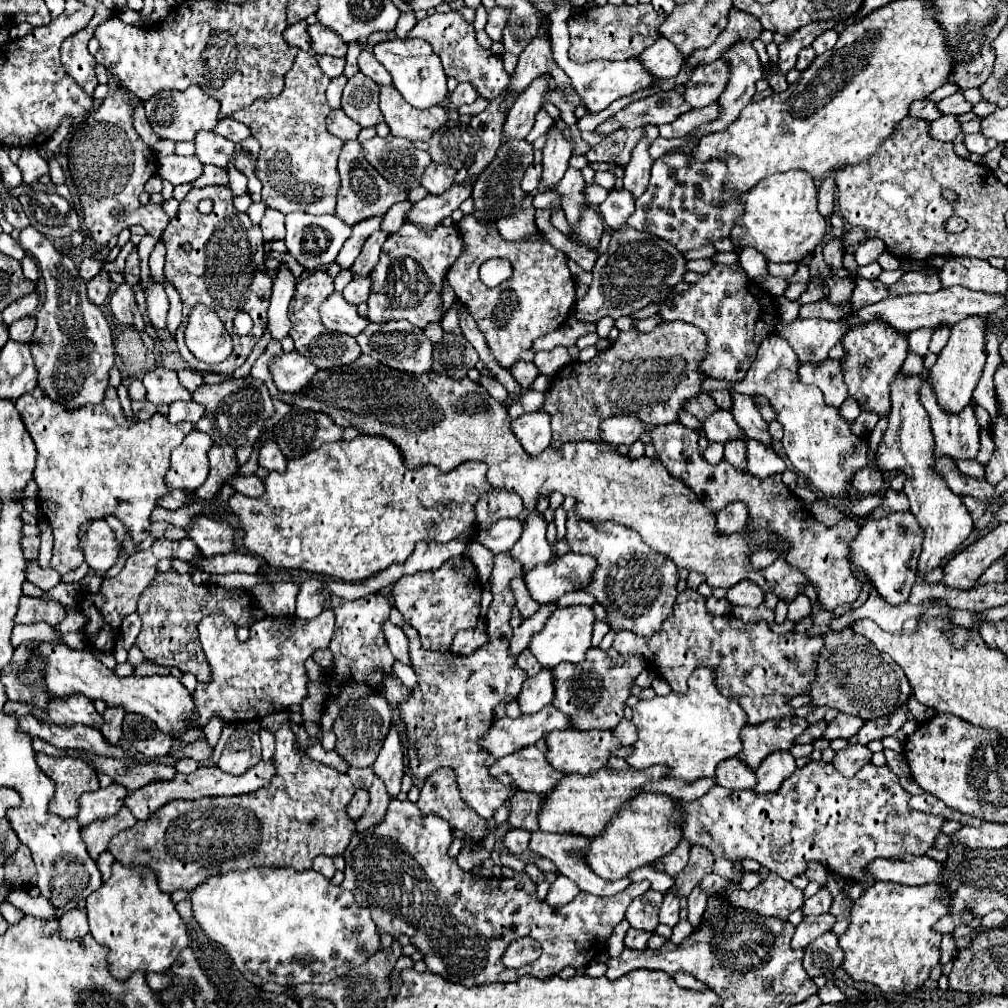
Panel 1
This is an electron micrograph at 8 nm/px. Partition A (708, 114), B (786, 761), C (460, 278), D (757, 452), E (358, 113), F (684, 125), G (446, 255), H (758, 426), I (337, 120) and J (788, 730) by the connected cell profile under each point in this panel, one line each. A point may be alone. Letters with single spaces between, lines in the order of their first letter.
A F
B
C
D
E
G
H
I
J

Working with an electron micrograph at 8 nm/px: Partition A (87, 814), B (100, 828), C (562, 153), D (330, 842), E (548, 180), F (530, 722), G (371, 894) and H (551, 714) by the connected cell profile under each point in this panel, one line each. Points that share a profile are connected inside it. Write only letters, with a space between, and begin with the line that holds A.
A
B
C E
D
F H
G

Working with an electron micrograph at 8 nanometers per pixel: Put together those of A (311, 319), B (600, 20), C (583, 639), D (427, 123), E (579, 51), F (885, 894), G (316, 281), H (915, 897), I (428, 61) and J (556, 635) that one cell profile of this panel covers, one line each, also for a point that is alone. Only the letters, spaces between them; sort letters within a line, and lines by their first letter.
A G
B E
C J
D
F H
I

